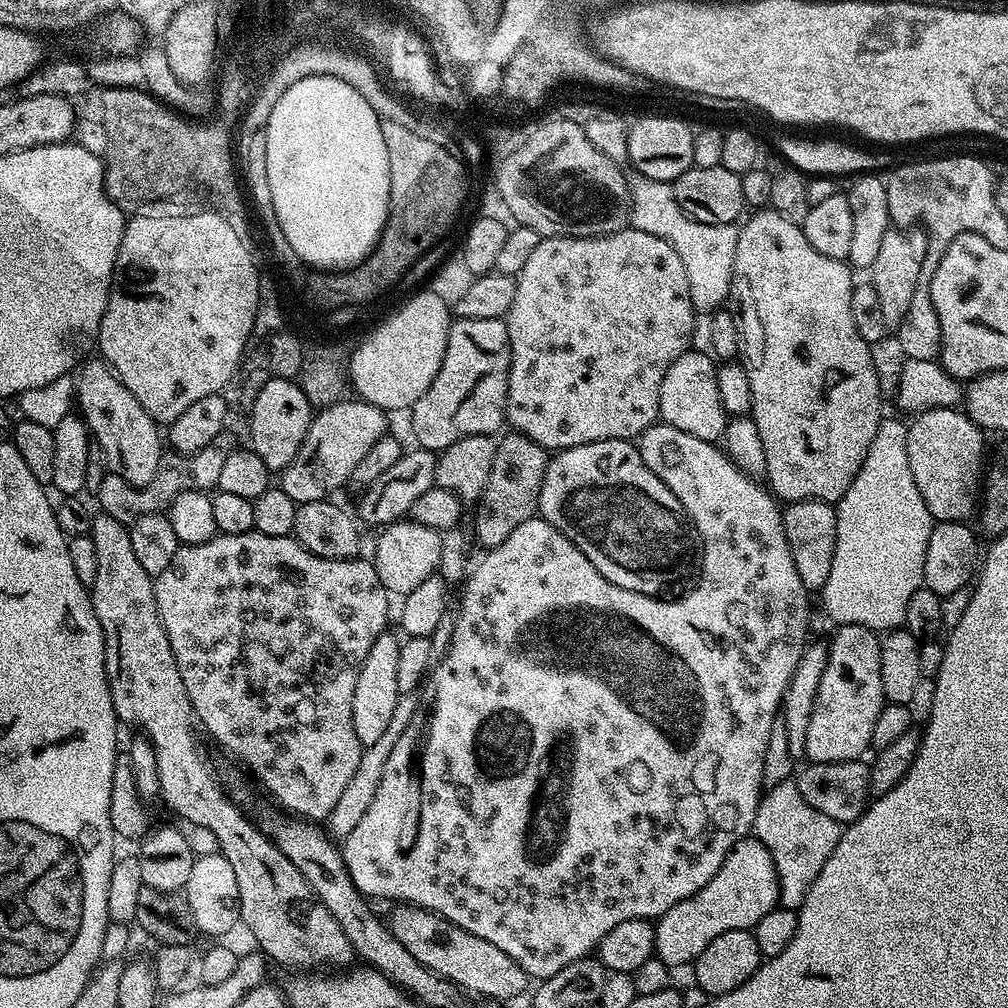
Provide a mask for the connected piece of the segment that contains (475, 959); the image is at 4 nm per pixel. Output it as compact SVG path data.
M397 903L392 912L390 927L394 938L406 946L422 966L426 966L438 976L445 976L451 984L465 993L473 992L476 996L485 996L488 1000L512 1000L529 991L530 978L510 958L510 954L502 954L498 946L486 942L486 938L478 938L462 926L454 926L450 921L442 919L425 908L418 908L414 904Z

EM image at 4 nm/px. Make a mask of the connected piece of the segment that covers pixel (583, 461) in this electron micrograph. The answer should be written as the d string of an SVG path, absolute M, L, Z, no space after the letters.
M599 440L598 442L586 442L582 446L574 446L573 448L557 451L549 459L546 466L546 474L542 478L538 516L539 519L545 520L550 526L554 526L554 530L566 534L566 538L574 541L578 546L578 550L582 550L582 554L586 554L586 558L590 558L590 562L594 562L596 569L610 582L614 582L614 586L622 586L626 590L634 590L643 596L675 598L687 592L693 581L697 579L698 569L702 564L702 549L700 546L700 535L696 533L693 517L689 516L686 509L682 506L682 502L678 502L678 498L674 498L674 494L665 486L662 478L658 478L648 469L646 462L642 462L642 454L635 443L626 440Z

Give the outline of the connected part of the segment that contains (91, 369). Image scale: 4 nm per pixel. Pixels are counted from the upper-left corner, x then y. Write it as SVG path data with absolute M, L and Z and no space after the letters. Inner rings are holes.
M89 359L79 369L80 376L75 377L75 403L78 405L79 415L87 424L95 447L99 448L100 453L104 455L107 471L113 476L122 478L133 488L141 488L150 483L154 474L158 474L160 469L161 429L156 421L150 418L150 414L142 410L138 398L134 398L130 390L126 390L126 386L117 378L112 367L104 363L103 359L95 359Z

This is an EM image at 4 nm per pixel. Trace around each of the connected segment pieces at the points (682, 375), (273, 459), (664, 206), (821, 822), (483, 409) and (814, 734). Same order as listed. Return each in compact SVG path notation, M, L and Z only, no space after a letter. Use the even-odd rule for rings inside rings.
M684 352L666 370L660 391L659 419L678 430L686 430L686 434L694 434L694 438L716 442L723 437L726 413L718 394L717 361L704 352Z
M271 380L266 382L266 386L262 386L262 390L258 394L250 413L250 419L252 419L252 441L250 441L250 447L252 451L258 454L258 458L262 458L262 462L266 462L266 466L270 470L283 470L298 454L298 450L306 438L306 430L312 424L313 415L314 409L309 404L306 394L294 381Z
M636 174L630 180L630 224L646 234L654 234L654 238L667 240L670 246L682 258L682 266L686 266L686 278L690 282L690 298L692 307L697 313L712 314L721 307L724 299L729 299L732 290L732 267L734 266L734 250L738 246L739 227L736 224L707 224L690 218L678 206L674 198L672 184L663 180L651 180Z
M795 779L783 781L761 795L751 835L760 840L762 846L770 850L770 858L774 858L780 883L779 907L800 909L814 878L822 874L826 858L834 854L834 846L838 846L841 831L842 826L837 820L826 818L826 814L814 810L814 806L808 805L806 798L798 794Z
M453 319L442 366L434 382L430 382L430 390L410 409L415 443L439 454L467 436L499 433L500 423L506 420L511 365L510 334L503 319Z
M841 624L831 633L830 639L827 641L828 645L828 657L826 658L826 668L822 670L822 682L818 682L818 698L814 698L814 710L810 714L810 730L806 730L806 756L809 761L812 762L842 762L843 760L859 760L865 754L864 751L869 751L872 735L874 734L874 722L878 718L878 714L883 710L885 706L884 691L882 690L882 658L880 657L880 642L881 637L877 635L873 629L867 628L866 626L858 626L857 624Z

